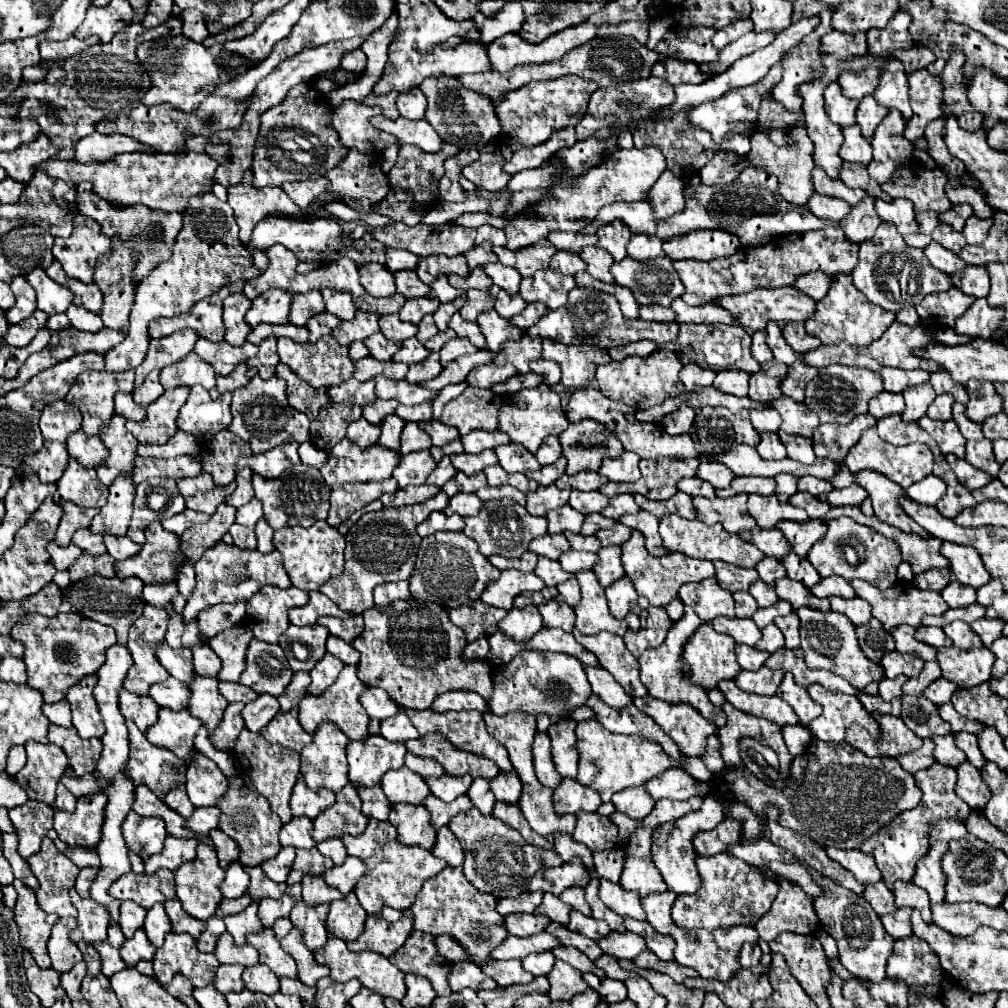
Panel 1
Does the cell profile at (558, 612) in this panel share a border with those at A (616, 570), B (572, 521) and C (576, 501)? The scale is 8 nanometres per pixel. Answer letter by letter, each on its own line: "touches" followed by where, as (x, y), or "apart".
A: apart
B: apart
C: apart

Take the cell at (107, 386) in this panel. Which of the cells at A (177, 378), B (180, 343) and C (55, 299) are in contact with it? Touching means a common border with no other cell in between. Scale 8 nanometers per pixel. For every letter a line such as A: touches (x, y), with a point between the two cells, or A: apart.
A: apart
B: touches (134, 378)
C: apart

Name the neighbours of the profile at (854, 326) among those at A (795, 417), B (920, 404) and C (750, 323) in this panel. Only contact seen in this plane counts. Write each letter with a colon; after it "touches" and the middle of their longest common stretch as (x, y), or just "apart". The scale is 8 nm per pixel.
A: apart
B: apart
C: touches (813, 313)

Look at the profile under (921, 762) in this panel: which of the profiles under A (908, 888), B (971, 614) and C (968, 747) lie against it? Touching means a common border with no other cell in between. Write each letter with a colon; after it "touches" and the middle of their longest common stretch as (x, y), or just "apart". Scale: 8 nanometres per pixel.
A: apart
B: apart
C: apart

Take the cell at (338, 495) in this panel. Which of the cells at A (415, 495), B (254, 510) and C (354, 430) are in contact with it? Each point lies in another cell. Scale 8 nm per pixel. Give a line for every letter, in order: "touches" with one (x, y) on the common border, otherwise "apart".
A: touches (388, 493)
B: apart
C: apart

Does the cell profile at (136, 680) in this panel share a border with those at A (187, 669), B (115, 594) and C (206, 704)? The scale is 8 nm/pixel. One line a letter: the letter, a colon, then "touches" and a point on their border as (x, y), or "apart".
A: touches (159, 660)
B: touches (133, 624)
C: apart

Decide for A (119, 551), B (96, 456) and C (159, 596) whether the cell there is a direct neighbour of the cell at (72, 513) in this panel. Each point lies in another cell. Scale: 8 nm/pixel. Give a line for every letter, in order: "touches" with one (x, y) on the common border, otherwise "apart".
A: apart
B: apart
C: apart

